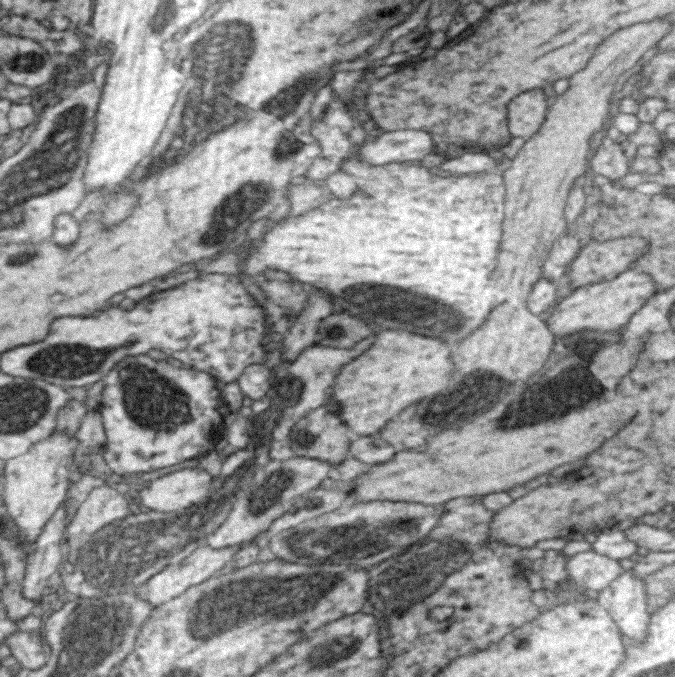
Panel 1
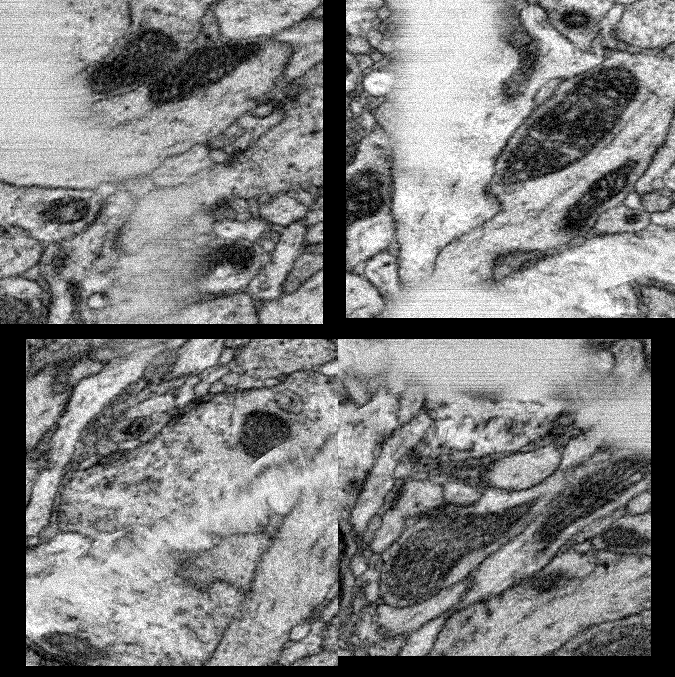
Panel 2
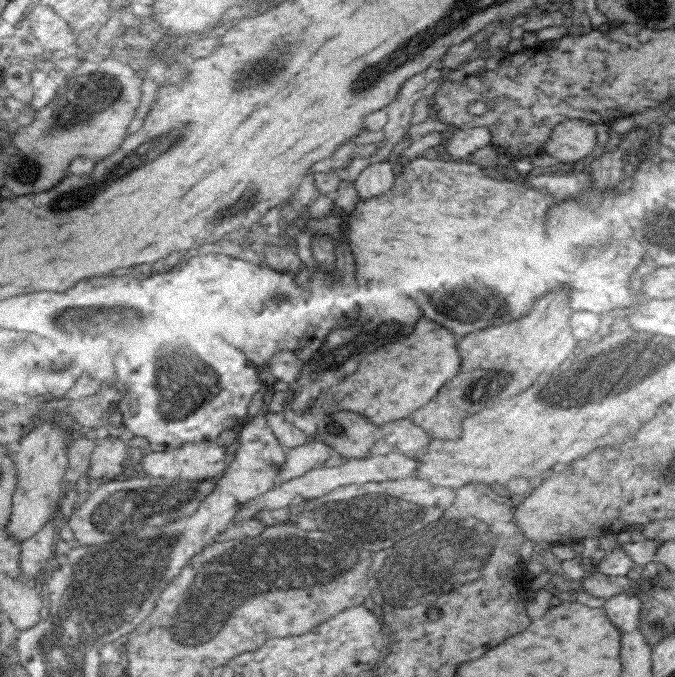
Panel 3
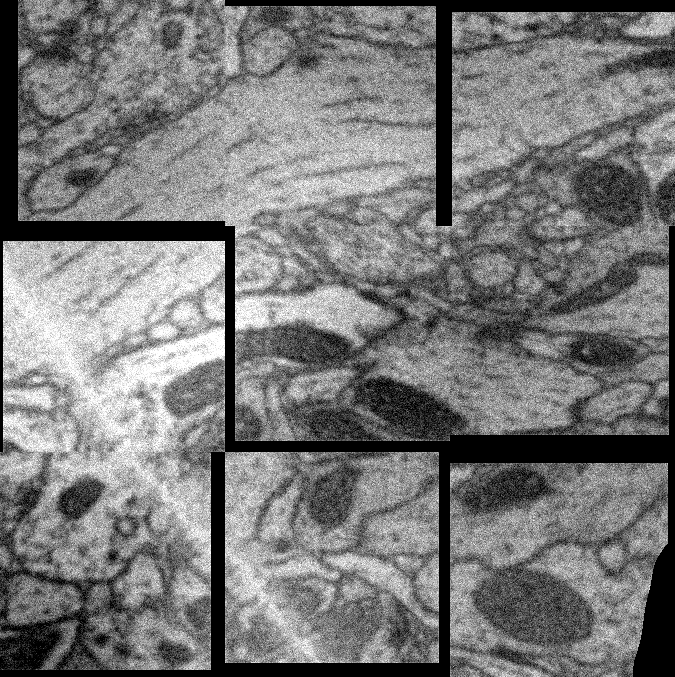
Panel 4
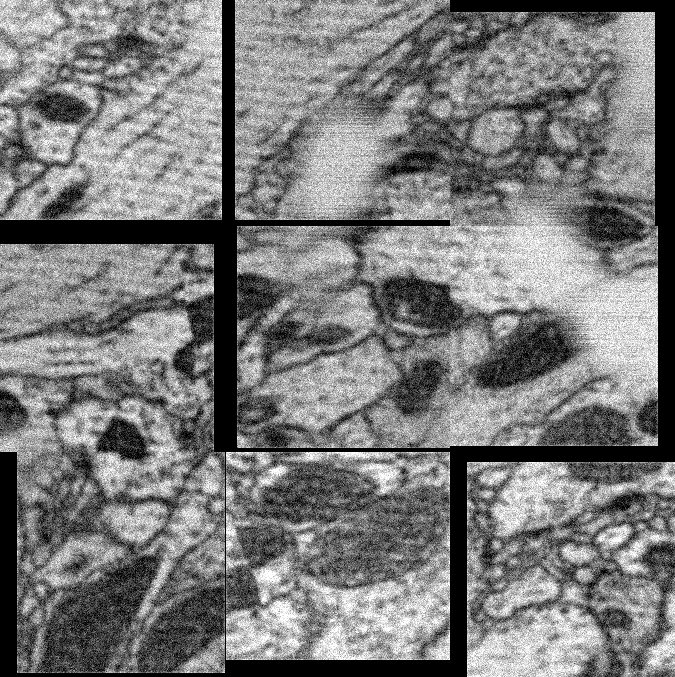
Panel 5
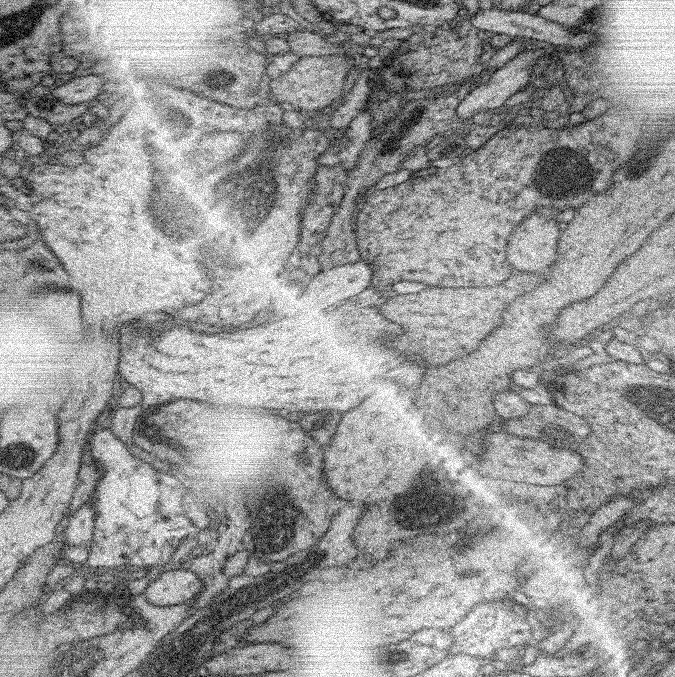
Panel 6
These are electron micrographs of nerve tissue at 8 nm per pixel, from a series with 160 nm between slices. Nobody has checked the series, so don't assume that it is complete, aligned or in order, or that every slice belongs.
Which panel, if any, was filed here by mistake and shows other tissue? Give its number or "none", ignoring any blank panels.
none

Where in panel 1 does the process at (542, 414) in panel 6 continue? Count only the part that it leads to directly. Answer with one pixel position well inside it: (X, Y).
(602, 260)

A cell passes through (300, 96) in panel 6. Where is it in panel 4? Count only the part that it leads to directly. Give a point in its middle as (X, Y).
(261, 56)

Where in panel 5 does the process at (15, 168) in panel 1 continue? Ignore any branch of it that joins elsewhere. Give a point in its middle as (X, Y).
(50, 125)

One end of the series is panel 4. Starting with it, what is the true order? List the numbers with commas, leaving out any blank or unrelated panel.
4, 5, 3, 1, 2, 6

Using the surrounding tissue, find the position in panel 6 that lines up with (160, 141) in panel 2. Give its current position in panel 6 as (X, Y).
(477, 596)

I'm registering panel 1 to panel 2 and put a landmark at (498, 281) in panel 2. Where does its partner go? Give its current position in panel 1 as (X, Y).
(183, 258)

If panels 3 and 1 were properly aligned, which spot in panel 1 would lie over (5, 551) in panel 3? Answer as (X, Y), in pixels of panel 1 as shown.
(3, 598)

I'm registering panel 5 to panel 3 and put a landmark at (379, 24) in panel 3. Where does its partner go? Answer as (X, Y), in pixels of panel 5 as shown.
(325, 8)

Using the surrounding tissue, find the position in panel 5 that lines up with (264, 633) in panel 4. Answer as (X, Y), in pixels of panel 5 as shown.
(308, 493)

